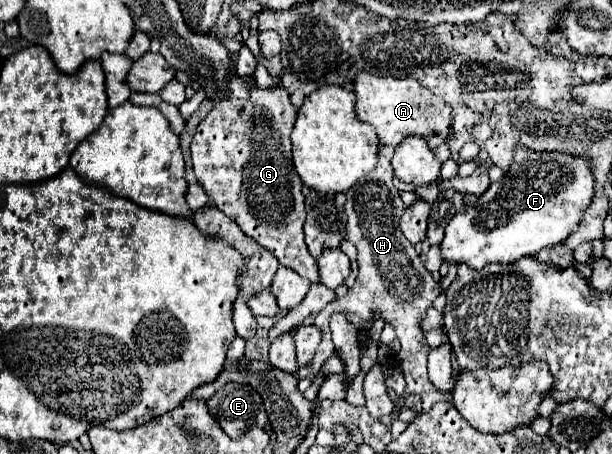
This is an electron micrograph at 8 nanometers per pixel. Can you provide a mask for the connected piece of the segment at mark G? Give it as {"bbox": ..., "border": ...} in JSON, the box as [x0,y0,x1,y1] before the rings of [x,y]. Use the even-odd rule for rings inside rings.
{"bbox":[191,75,319,283],"border":[[[233,75],[229,80],[229,97],[227,97],[225,101],[215,103],[215,107],[209,111],[209,115],[199,123],[197,133],[195,133],[195,137],[193,137],[193,141],[191,141],[191,157],[193,157],[195,175],[197,175],[199,183],[203,185],[203,189],[207,191],[207,195],[209,195],[209,199],[211,199],[211,205],[215,205],[217,209],[221,209],[221,211],[223,211],[225,215],[229,215],[231,219],[235,219],[237,225],[243,229],[243,233],[247,233],[247,235],[253,237],[259,245],[263,245],[265,249],[269,249],[269,251],[279,259],[281,265],[285,265],[285,267],[297,271],[301,277],[307,277],[311,283],[319,283],[317,261],[311,257],[311,253],[309,253],[309,249],[307,249],[307,245],[305,245],[305,241],[303,241],[303,223],[305,223],[305,203],[303,203],[303,201],[305,201],[305,197],[303,197],[303,193],[301,193],[303,183],[301,183],[301,179],[299,179],[299,175],[297,175],[297,171],[295,171],[295,167],[293,167],[291,139],[289,139],[291,129],[293,129],[293,125],[295,125],[295,117],[297,117],[297,113],[295,113],[291,101],[289,101],[289,93],[287,93],[283,87],[277,87],[277,89],[267,91],[267,89],[261,89],[257,83],[247,83],[247,81],[243,81],[241,77]]]}

